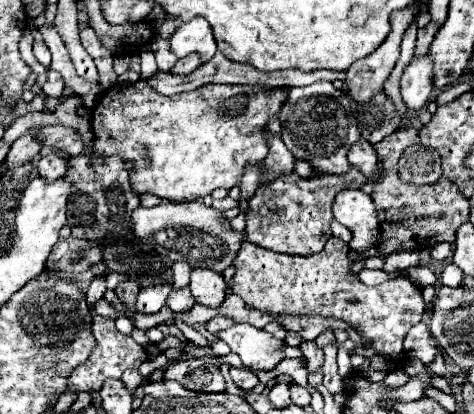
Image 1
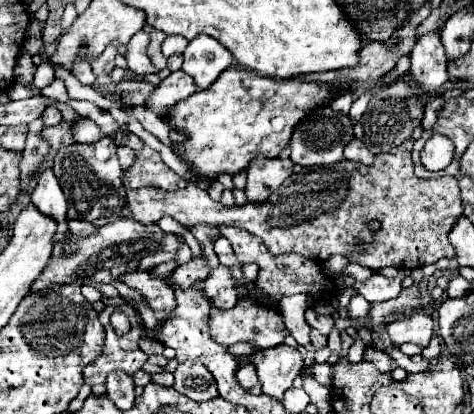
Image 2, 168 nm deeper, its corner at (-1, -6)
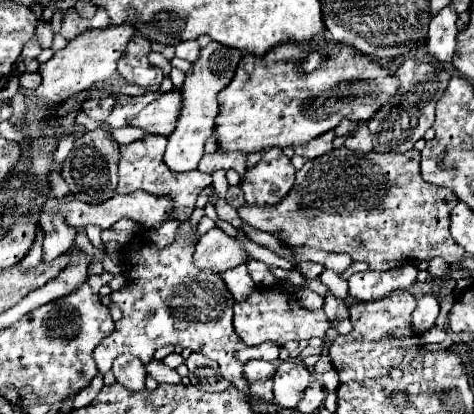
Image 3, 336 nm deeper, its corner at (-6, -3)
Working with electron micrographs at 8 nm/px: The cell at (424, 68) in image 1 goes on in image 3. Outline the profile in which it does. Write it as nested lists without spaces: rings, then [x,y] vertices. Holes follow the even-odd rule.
[[[446,5],[430,21],[430,37],[428,37],[426,47],[430,55],[434,55],[442,63],[450,63],[454,55],[456,35],[458,35],[456,19],[458,19],[458,13],[454,11],[454,7]]]

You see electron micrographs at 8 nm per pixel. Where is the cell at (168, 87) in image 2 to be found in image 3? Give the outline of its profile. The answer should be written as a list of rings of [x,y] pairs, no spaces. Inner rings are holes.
[[[180,91],[162,93],[156,101],[152,101],[146,109],[142,109],[136,117],[130,117],[132,127],[140,127],[150,135],[164,135],[168,137],[170,131],[176,127],[180,107]]]

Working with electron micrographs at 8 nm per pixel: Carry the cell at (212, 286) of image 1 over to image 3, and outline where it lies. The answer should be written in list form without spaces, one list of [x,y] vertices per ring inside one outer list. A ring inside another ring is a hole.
[[[244,263],[226,271],[226,273],[222,273],[222,277],[224,277],[224,281],[226,281],[226,285],[228,285],[228,289],[230,289],[230,293],[234,295],[236,301],[246,299],[256,287],[256,283],[248,275],[248,267]]]

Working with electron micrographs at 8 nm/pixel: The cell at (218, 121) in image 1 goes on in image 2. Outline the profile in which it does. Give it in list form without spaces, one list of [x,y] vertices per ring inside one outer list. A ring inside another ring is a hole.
[[[233,64],[219,74],[219,78],[201,92],[179,100],[163,122],[187,134],[187,140],[173,142],[179,158],[197,174],[197,178],[217,180],[219,174],[235,176],[247,168],[255,156],[275,158],[289,144],[293,126],[305,116],[305,110],[317,102],[331,102],[331,88],[311,84],[299,78],[273,80],[247,72]]]

